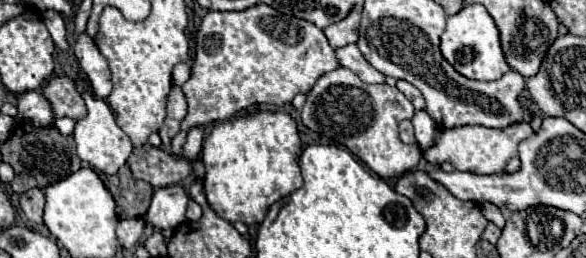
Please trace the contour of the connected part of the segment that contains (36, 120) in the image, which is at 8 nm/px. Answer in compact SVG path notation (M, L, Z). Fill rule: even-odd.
M25 91L19 95L17 101L17 119L29 121L33 127L51 127L53 125L53 111L51 103L39 91Z

